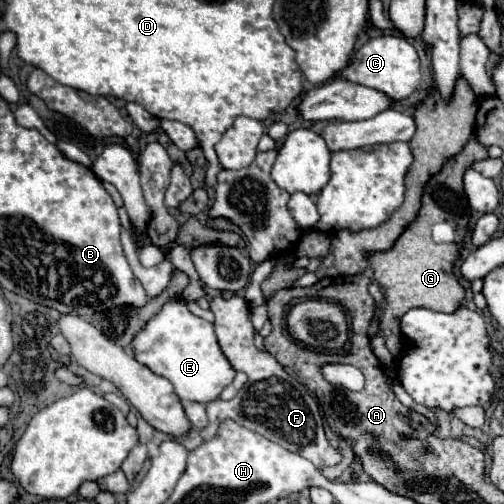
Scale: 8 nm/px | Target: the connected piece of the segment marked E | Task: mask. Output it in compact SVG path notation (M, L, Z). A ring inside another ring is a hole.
M174 299L168 301L162 311L148 321L144 331L134 337L132 349L140 363L150 367L156 375L166 377L174 385L174 391L182 401L196 401L206 405L218 399L220 391L232 383L236 375L234 367L220 351L214 325L194 317L184 303Z

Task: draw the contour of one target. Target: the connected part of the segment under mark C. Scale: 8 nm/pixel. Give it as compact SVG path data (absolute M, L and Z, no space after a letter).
M380 35L364 43L356 53L354 59L334 75L336 79L350 79L352 83L360 83L378 91L384 91L388 99L406 99L410 97L422 83L422 73L420 73L420 57L414 49L412 43L408 43L404 37L396 35Z

